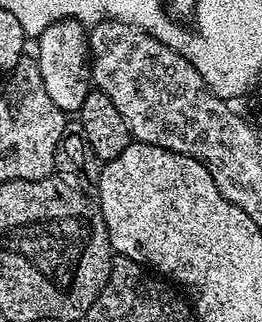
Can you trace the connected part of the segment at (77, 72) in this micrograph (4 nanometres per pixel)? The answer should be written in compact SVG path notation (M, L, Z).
M58 20L38 36L37 44L39 44L39 52L37 51L39 69L49 98L57 102L63 113L78 113L79 107L93 90L91 79L93 57L89 51L88 29L81 26L78 20Z

